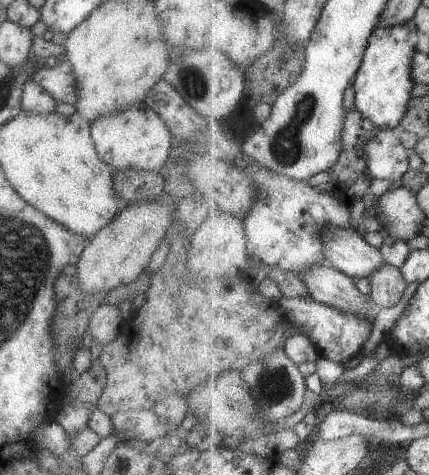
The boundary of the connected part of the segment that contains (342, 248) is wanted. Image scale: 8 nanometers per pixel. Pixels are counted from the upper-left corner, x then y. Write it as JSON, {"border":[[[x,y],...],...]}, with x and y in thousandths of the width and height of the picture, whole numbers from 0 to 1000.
{"border":[[[765,474],[751,491],[755,507],[755,533],[760,533],[762,554],[793,566],[800,575],[823,583],[862,585],[872,571],[904,556],[900,541],[888,524],[869,520],[848,503],[832,482],[811,482],[811,478],[779,478]]]}

